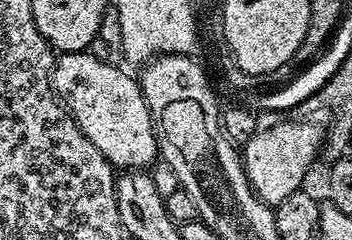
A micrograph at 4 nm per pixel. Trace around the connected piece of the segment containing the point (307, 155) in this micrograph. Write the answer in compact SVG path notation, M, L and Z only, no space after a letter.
M278 122L267 130L266 127L257 130L241 147L240 153L242 167L246 169L250 186L258 199L273 208L303 189L302 181L313 168L314 161L319 161L323 145L323 127L314 122Z

